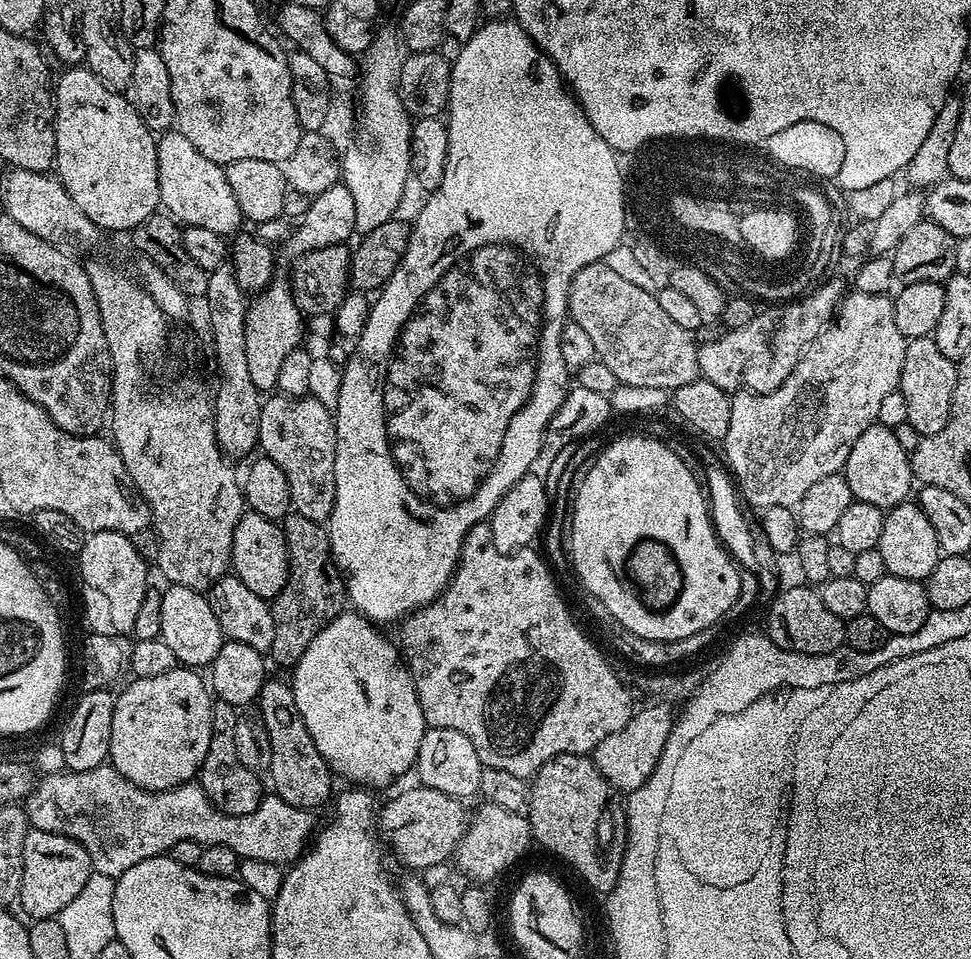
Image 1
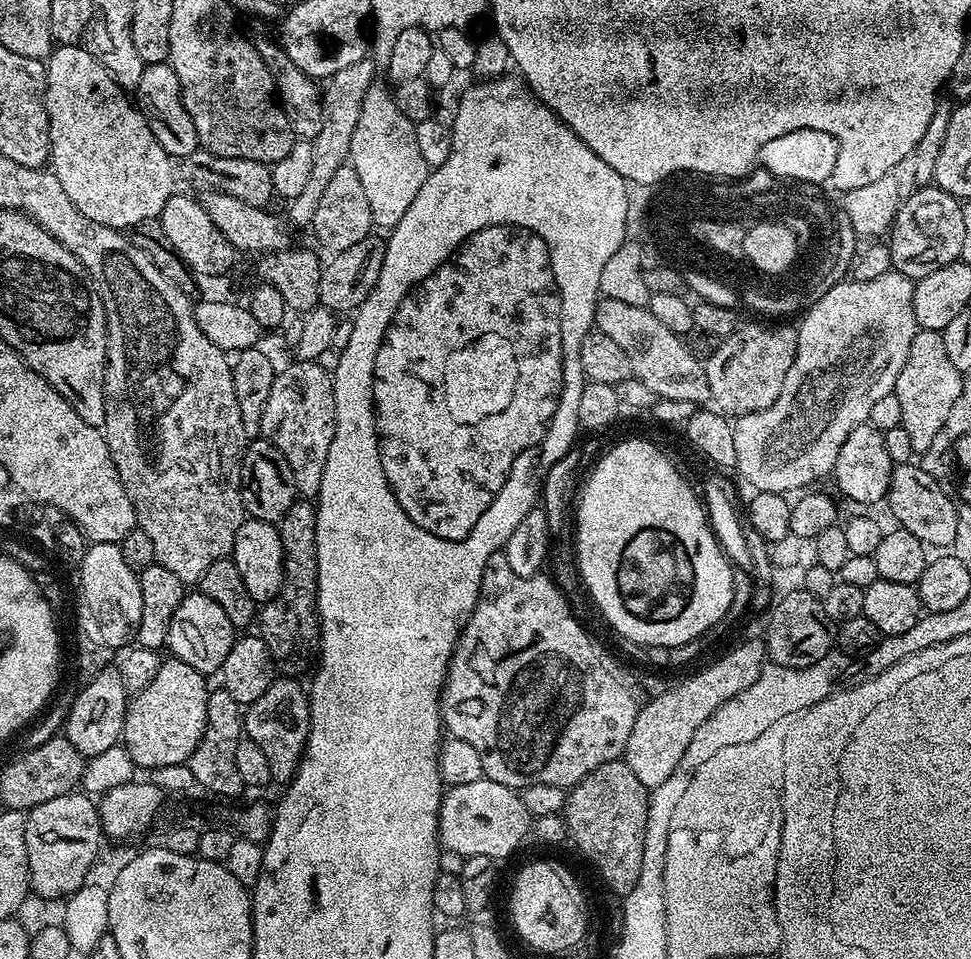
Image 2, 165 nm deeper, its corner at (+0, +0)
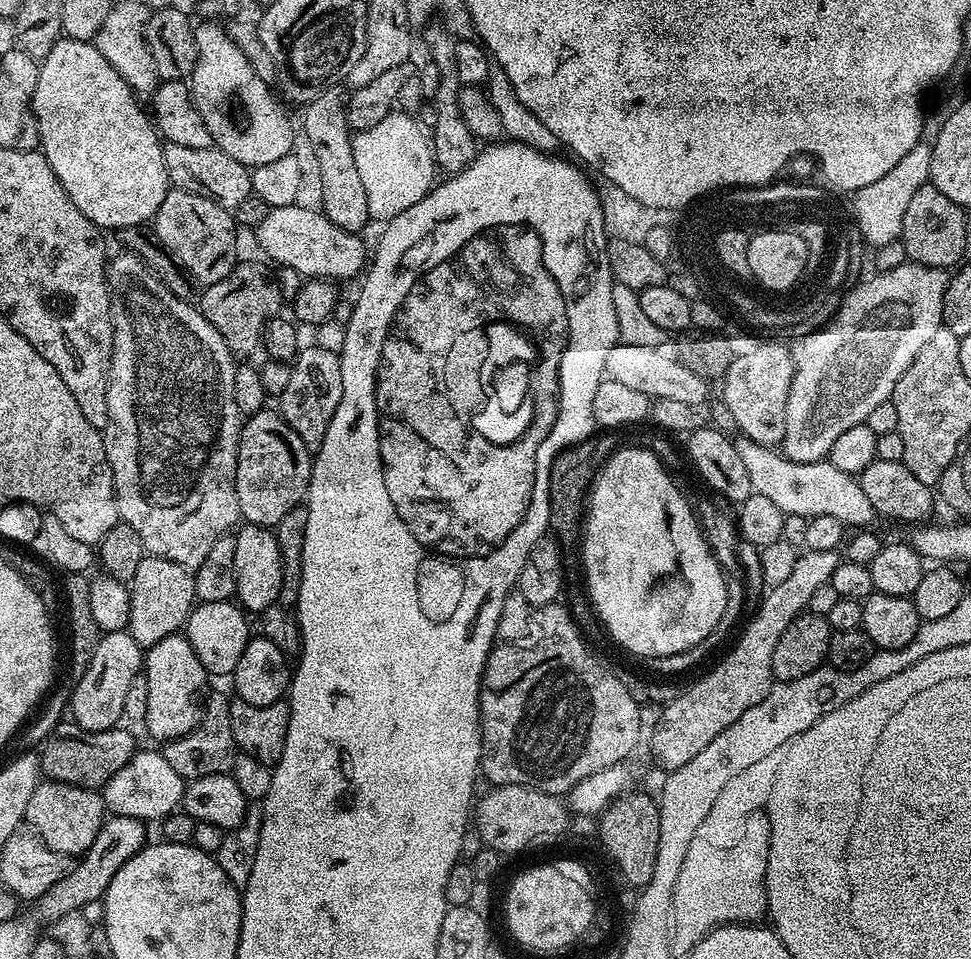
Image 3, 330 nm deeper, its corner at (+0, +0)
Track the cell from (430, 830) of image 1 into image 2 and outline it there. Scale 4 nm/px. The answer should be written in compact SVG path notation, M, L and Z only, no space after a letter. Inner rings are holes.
M487 778L469 782L466 785L451 785L440 799L440 847L445 853L453 852L459 858L485 856L497 862L503 862L524 839L529 839L533 817L526 810L524 797L519 791L502 782Z

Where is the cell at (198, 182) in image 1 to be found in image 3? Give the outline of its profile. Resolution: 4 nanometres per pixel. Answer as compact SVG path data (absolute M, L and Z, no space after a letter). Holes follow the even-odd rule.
M299 203L271 209L264 220L255 225L256 240L260 248L276 264L284 268L293 268L300 278L319 278L341 282L351 276L359 277L366 268L366 252L361 237L355 232L347 232L334 222L330 222L324 213L312 208L300 208Z

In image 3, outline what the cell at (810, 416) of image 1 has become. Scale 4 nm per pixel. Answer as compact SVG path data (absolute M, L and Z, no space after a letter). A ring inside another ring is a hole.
M911 262L896 267L894 270L876 272L869 280L861 282L857 288L849 287L843 293L840 307L836 309L836 315L827 324L817 327L817 332L809 331L803 340L797 340L794 344L795 368L793 370L793 380L790 386L788 401L786 402L786 432L782 443L782 455L785 460L794 462L818 462L827 457L830 446L834 446L834 441L840 437L850 426L858 426L865 423L871 412L879 406L881 402L886 402L892 398L894 386L898 386L898 378L906 374L906 366L918 358L918 350L926 346L933 334L935 334L944 322L944 295L948 289L949 273L943 268L927 268L921 264Z

